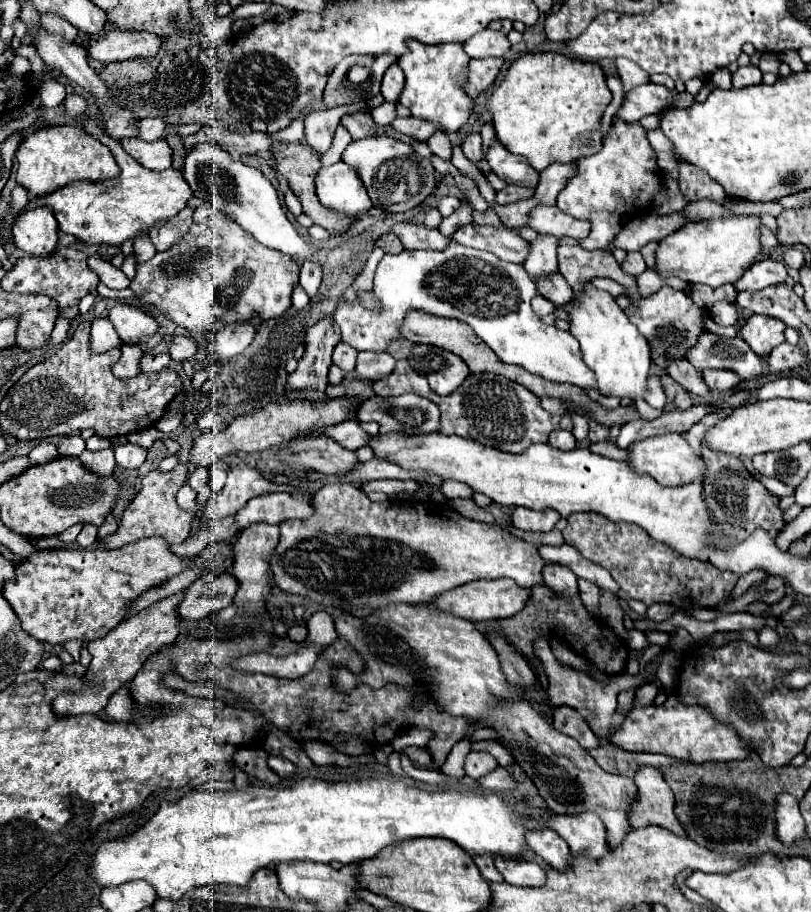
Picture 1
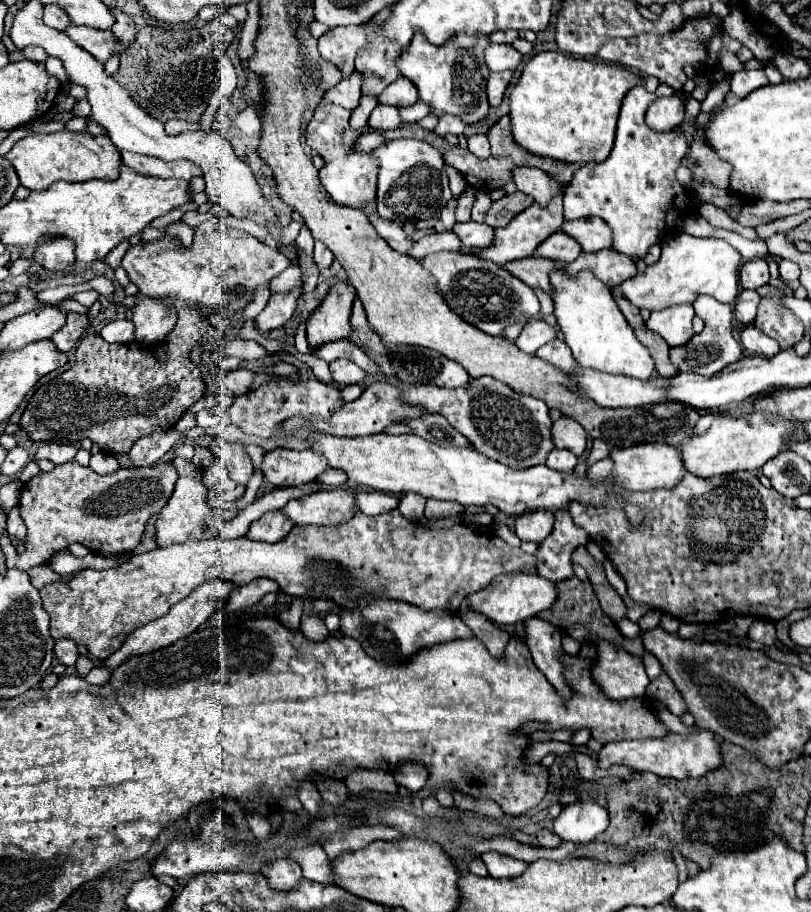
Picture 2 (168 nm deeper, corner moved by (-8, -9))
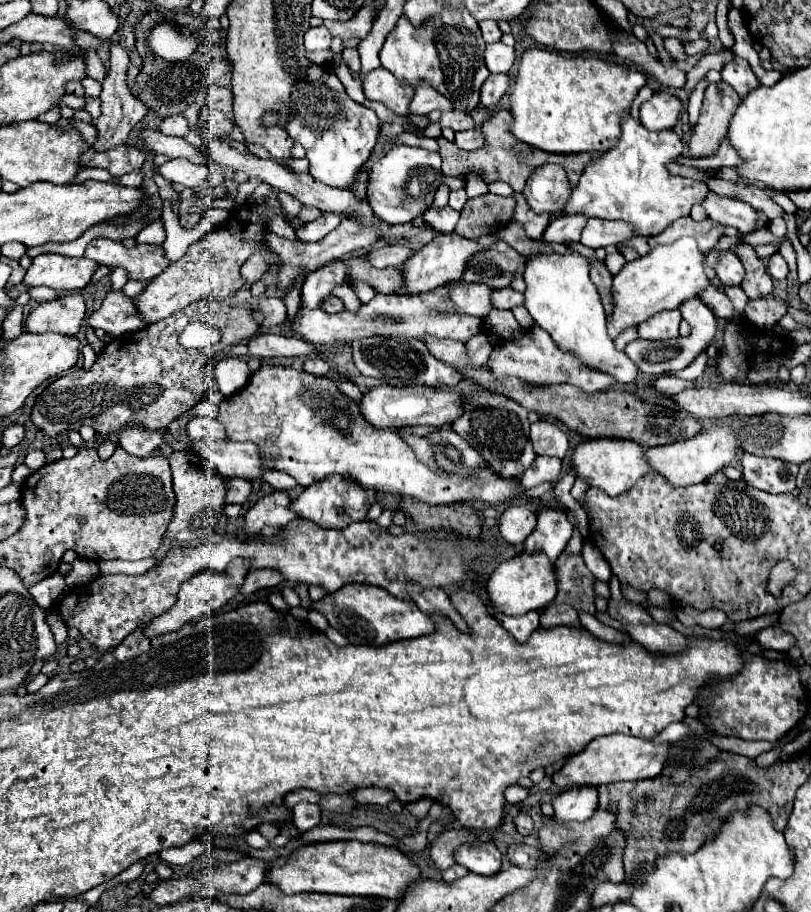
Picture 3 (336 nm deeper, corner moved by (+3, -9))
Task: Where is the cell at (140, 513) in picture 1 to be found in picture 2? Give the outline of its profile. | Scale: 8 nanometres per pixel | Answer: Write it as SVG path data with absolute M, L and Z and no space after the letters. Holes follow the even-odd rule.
M175 458L173 466L175 466L179 478L175 482L175 490L173 490L171 498L167 500L167 506L163 506L163 510L157 514L157 522L155 522L157 546L213 538L217 534L217 528L213 526L213 518L211 518L213 508L207 502L207 488L201 484L203 472L193 462L183 460L183 458Z

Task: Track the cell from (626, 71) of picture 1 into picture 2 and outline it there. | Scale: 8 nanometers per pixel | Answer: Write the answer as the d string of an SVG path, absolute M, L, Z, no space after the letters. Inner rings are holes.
M635 86L627 92L623 98L619 122L617 122L617 136L615 136L615 146L611 150L611 156L605 162L599 164L587 164L579 168L573 174L573 180L565 188L565 218L567 220L577 220L577 218L589 218L589 216L599 216L603 218L611 232L613 232L613 250L627 254L627 256L637 256L645 258L647 250L657 244L665 234L671 232L677 220L687 216L691 212L691 198L689 194L681 188L681 184L675 178L675 170L681 164L681 158L688 152L688 144L682 131L672 130L669 132L655 132L645 126L645 110L649 102L653 102L657 96L647 92L643 86Z

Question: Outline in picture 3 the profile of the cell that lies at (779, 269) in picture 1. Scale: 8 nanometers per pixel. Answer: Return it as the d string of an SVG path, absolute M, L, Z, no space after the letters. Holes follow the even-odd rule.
M724 250L724 252L720 252L720 256L718 256L718 264L716 264L716 276L720 278L720 282L724 284L724 286L736 286L736 284L740 284L742 280L744 280L744 266L742 266L742 262L738 260L738 256L734 254L734 252L730 252L730 250Z

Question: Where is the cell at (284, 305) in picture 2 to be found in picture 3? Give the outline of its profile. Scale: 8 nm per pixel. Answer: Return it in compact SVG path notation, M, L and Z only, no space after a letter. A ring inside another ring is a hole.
M344 218L340 222L340 226L336 226L324 240L316 242L316 244L308 244L308 242L290 242L290 240L284 240L284 238L278 238L276 234L268 232L266 234L266 240L268 240L268 246L278 254L280 258L280 280L278 280L278 288L280 290L288 290L294 280L302 278L302 270L308 268L308 272L336 260L336 258L346 258L350 256L352 252L358 252L358 250L364 250L364 248L370 248L378 238L382 238L384 232L382 232L382 222L376 218L376 226L360 226L360 222L352 222L352 218Z

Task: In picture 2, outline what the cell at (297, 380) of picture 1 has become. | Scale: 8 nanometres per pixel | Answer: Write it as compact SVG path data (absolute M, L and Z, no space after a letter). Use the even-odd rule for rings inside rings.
M337 282L325 296L323 304L307 320L307 342L313 352L323 344L351 336L351 306L355 290L347 282Z

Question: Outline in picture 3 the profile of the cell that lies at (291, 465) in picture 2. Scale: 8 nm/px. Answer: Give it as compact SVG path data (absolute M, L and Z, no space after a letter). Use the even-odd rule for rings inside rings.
M190 440L190 448L202 458L210 460L222 476L228 478L262 478L262 458L258 456L258 446L252 442L214 442L214 440Z

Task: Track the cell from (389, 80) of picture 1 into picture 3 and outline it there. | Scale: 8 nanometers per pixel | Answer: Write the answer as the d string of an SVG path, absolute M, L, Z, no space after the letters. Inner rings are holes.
M378 66L376 70L364 76L362 86L364 86L364 96L368 100L384 102L398 116L408 116L408 106L414 96L414 90L412 86L400 84L390 70Z

